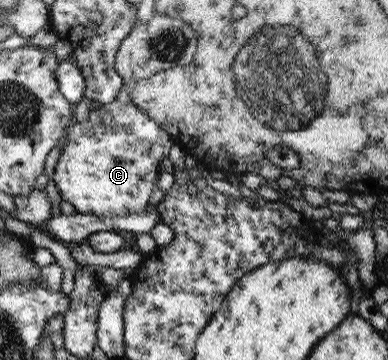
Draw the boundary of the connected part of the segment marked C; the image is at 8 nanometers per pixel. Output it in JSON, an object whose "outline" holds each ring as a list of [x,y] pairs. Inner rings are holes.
{"outline":[[[123,85],[123,89],[113,102],[101,105],[97,110],[91,110],[89,120],[83,123],[76,122],[68,133],[67,145],[59,157],[53,178],[61,197],[72,203],[77,213],[109,217],[139,213],[141,205],[145,207],[149,197],[153,195],[161,159],[171,157],[173,141],[170,134],[138,108],[131,95],[125,93],[126,86]]]}

